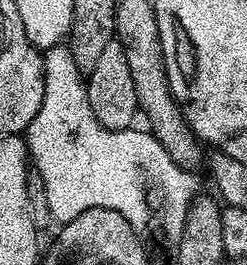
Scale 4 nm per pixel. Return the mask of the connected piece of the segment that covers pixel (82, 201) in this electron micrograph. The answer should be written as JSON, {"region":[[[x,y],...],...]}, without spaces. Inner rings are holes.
{"region":[[[59,44],[43,51],[44,99],[40,110],[26,128],[24,139],[33,167],[44,180],[46,198],[53,219],[60,224],[72,221],[86,210],[110,209],[124,215],[136,230],[142,230],[150,218],[148,194],[158,192],[162,200],[162,226],[170,239],[176,240],[186,225],[190,204],[201,193],[198,174],[186,171],[172,161],[168,152],[160,146],[152,132],[140,128],[125,128],[122,131],[108,130],[100,126],[92,111],[83,73],[75,64],[69,45]]]}

